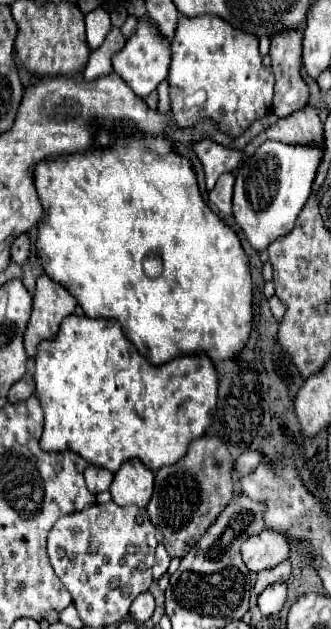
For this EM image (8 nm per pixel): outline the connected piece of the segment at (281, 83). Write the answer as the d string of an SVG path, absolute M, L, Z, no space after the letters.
M284 32L284 36L272 36L270 42L272 72L276 76L272 112L282 118L298 108L304 108L312 98L300 76L302 32Z

